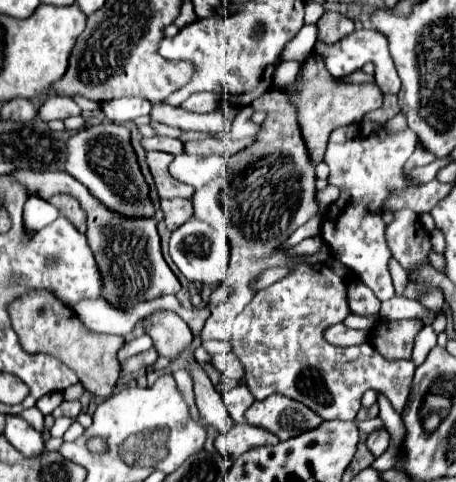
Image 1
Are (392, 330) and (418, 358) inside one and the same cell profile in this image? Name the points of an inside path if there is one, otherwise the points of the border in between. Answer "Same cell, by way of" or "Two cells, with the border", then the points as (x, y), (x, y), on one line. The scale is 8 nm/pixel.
Two cells, with the border (411, 360), (412, 352), (415, 348), (415, 341), (417, 335), (419, 334), (419, 331), (423, 329), (424, 324)

